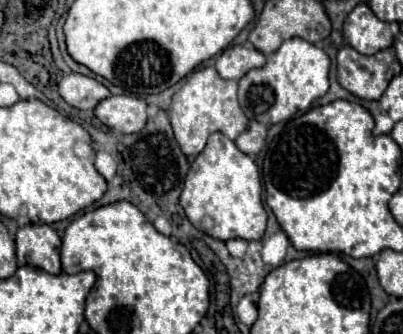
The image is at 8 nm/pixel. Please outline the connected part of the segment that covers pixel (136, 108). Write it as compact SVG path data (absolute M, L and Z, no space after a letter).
M122 94L122 96L104 98L94 108L94 114L110 130L122 134L134 134L146 126L146 108L148 108L146 100Z

